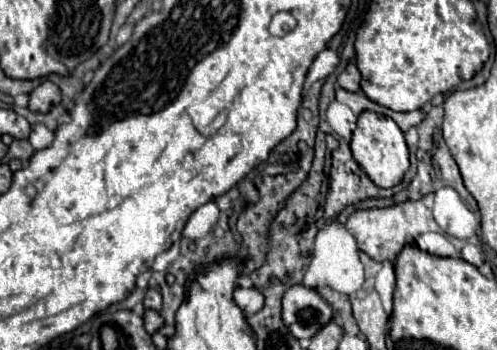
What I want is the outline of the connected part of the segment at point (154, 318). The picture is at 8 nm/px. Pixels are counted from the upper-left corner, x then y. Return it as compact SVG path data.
M145 309L143 321L145 321L145 329L147 329L147 333L155 333L155 331L163 325L163 317L161 317L157 311L153 311L153 309Z

